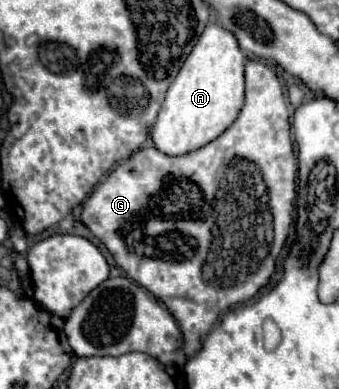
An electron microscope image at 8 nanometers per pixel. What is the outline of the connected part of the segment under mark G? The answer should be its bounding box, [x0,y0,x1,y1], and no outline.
[83,61,297,357]

